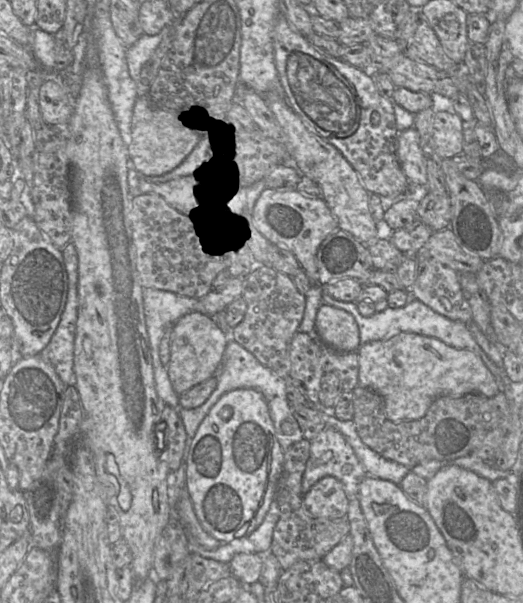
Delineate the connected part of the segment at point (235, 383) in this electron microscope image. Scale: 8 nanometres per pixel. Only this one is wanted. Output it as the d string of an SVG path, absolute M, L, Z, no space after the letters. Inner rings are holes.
M229 338L221 365L213 376L217 377L217 386L210 397L201 406L193 409L178 409L188 438L194 437L199 425L206 417L209 410L222 395L235 389L254 389L259 391L267 402L276 437L282 450L286 451L291 445L304 439L300 426L291 411L291 405L286 397L286 379L279 377L272 370L261 364L252 353L237 341ZM285 421L291 422L293 425L294 433L292 435L286 435L282 432L281 425Z

